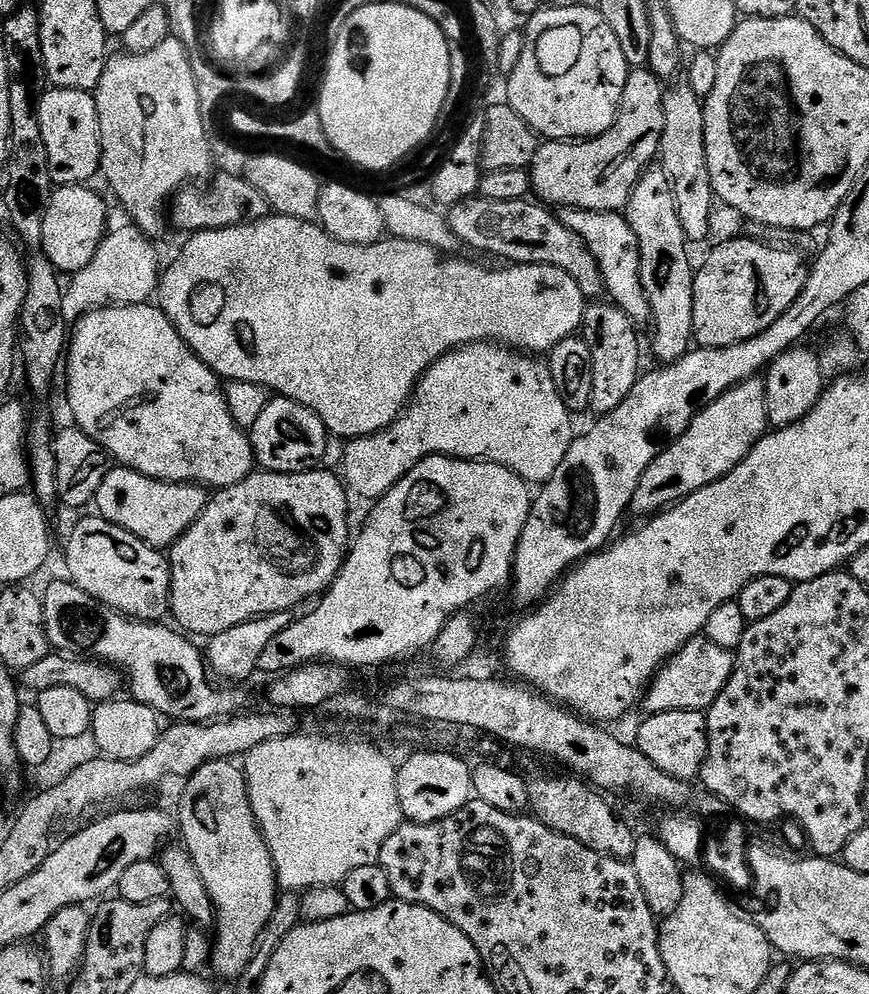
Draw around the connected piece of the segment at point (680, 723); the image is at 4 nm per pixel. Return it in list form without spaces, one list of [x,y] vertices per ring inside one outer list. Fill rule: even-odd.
[[[663,712],[662,714],[648,714],[643,717],[640,729],[636,732],[635,747],[662,774],[670,774],[670,778],[685,782],[695,781],[699,777],[702,766],[706,762],[708,753],[708,721],[704,712]]]

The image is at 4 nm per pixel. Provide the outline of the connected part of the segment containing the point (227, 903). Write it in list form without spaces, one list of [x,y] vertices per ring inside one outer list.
[[[215,760],[206,766],[202,766],[193,776],[187,777],[184,788],[184,801],[180,804],[180,820],[178,816],[178,832],[184,835],[183,847],[194,858],[194,866],[198,866],[198,874],[202,874],[202,882],[206,882],[206,890],[210,890],[210,898],[216,907],[216,922],[214,925],[214,939],[212,941],[212,956],[210,959],[211,971],[216,971],[220,976],[232,976],[239,978],[246,970],[250,958],[256,949],[258,938],[262,930],[266,930],[266,922],[270,922],[270,914],[274,914],[274,906],[278,895],[278,885],[276,883],[276,867],[274,858],[270,858],[270,850],[266,846],[264,836],[260,833],[258,822],[254,818],[254,810],[250,806],[248,797],[248,781],[241,769],[235,763],[226,760]]]

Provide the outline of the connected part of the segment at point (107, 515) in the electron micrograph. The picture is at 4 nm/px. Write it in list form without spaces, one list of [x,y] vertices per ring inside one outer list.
[[[116,466],[108,471],[102,486],[98,486],[94,508],[104,519],[109,520],[114,526],[134,534],[134,538],[146,542],[151,548],[168,550],[191,528],[192,523],[202,514],[209,499],[209,493],[199,484],[171,484],[165,480],[155,480],[149,476],[143,476],[123,466]]]

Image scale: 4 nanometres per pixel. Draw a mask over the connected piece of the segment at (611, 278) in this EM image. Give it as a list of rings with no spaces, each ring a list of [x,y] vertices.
[[[562,208],[558,215],[560,221],[594,254],[598,262],[598,270],[602,270],[605,293],[611,303],[618,305],[637,326],[644,326],[652,319],[650,302],[640,285],[640,251],[638,250],[638,234],[630,230],[630,222],[620,212],[599,212],[598,210],[582,210],[581,208]]]

